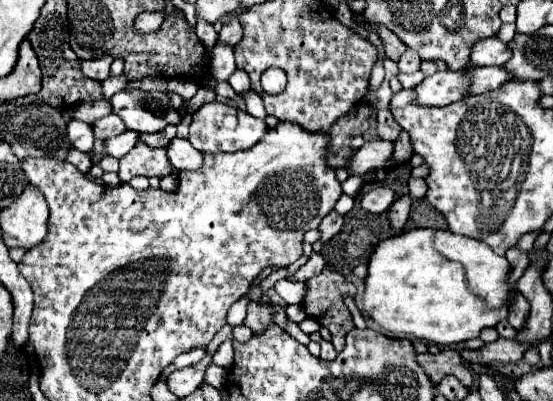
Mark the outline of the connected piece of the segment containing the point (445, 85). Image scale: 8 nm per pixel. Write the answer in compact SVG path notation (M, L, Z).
M440 71L426 77L418 87L418 103L420 105L436 105L444 107L456 101L462 101L470 91L470 77L462 71Z

